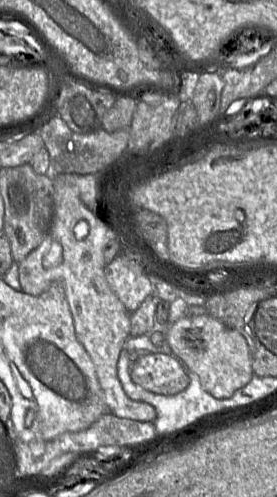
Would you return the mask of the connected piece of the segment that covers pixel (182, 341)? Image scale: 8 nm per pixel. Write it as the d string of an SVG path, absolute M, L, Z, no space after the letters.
M209 314L200 315L200 316L186 315L171 325L167 325L166 327L157 327L157 328L164 329L164 335L165 335L165 338L166 338L166 340L167 340L167 342L168 342L171 350L172 350L172 355L177 358L177 360L180 362L180 364L185 363L189 367L190 370L192 370L193 372L195 372L199 376L202 388L206 392L211 394L213 397L215 397L217 399L229 398L238 389L243 388L244 386L246 386L251 381L251 379L253 377L253 369L252 369L252 365L251 365L250 350L249 350L246 339L237 330L235 330L231 327L228 327L227 325L225 325L221 321L215 319L211 315L209 315Z

